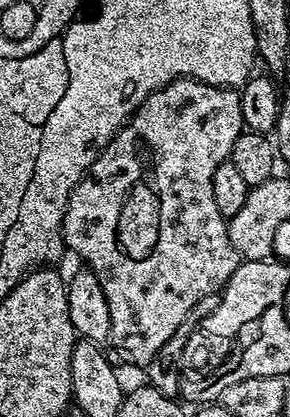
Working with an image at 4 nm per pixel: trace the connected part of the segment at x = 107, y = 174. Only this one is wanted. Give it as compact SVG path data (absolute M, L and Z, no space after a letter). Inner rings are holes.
M180 79L171 82L164 89L151 94L128 120L127 124L115 134L110 145L100 153L99 158L91 164L82 181L75 186L67 201L67 210L63 216L63 243L83 260L82 264L91 270L91 274L101 283L105 291L105 299L109 303L109 319L111 320L110 344L115 344L119 357L131 365L146 367L154 357L159 355L161 347L176 336L174 333L187 321L187 316L202 303L206 297L214 298L227 286L227 280L237 271L241 263L239 253L233 247L227 230L228 222L217 211L217 203L213 200L213 179L217 171L230 158L237 139L245 131L239 93L233 89L225 89L218 85L206 85L203 81Z

